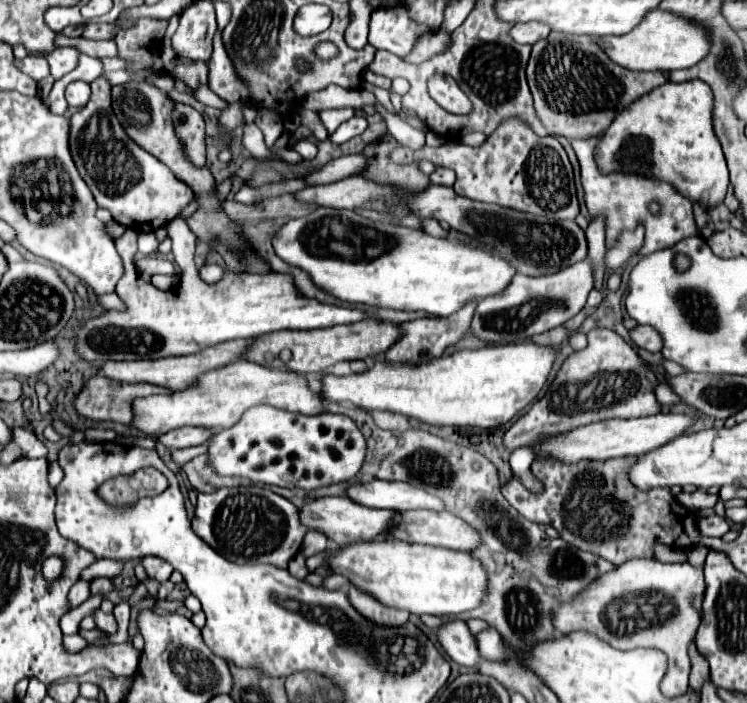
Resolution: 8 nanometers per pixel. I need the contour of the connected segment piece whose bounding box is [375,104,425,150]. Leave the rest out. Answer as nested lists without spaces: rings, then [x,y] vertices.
[[[377,104],[375,108],[377,108],[377,112],[385,118],[387,126],[389,126],[389,132],[391,132],[401,144],[405,144],[405,146],[411,148],[411,150],[421,150],[421,148],[425,146],[425,134],[423,134],[421,130],[409,126],[409,124],[403,122],[399,116],[389,114],[381,104]]]

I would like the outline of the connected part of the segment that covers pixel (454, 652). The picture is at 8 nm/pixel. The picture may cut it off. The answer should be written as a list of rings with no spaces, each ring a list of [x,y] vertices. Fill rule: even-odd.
[[[463,620],[445,622],[437,628],[437,640],[447,656],[461,666],[479,666],[481,656],[475,646],[475,636],[469,632]]]

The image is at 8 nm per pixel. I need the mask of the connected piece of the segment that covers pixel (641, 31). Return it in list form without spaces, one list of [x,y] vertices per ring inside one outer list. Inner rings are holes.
[[[653,8],[633,32],[625,36],[599,36],[595,38],[597,44],[601,44],[601,50],[619,66],[629,70],[659,70],[659,72],[671,72],[681,70],[697,64],[705,58],[709,52],[709,36],[703,26],[685,20],[677,14]]]

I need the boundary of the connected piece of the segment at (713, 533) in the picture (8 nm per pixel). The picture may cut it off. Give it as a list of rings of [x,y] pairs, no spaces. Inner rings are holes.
[[[709,516],[709,518],[697,520],[697,530],[701,532],[701,536],[721,538],[723,534],[729,532],[729,524],[727,524],[727,520],[721,518],[721,516]]]

